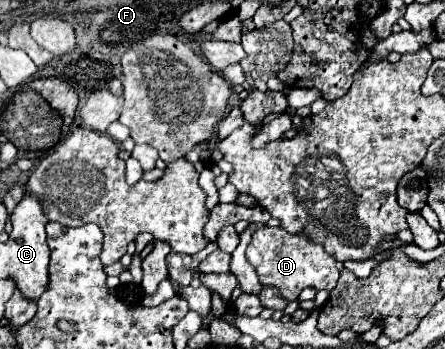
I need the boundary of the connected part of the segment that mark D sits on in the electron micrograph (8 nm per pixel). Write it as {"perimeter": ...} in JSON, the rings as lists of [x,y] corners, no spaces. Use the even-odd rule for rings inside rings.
{"perimeter":[[[260,228],[260,230],[256,230],[256,232],[252,234],[252,242],[250,242],[248,250],[246,250],[246,258],[248,258],[248,262],[254,266],[254,270],[256,270],[256,274],[258,274],[258,280],[260,280],[262,284],[280,288],[280,294],[282,294],[288,302],[290,302],[290,300],[296,300],[298,294],[300,294],[306,286],[312,286],[312,288],[316,288],[316,290],[332,290],[332,288],[336,286],[336,282],[338,282],[338,276],[340,276],[340,272],[338,272],[338,268],[336,268],[334,256],[326,254],[320,244],[310,242],[310,240],[308,240],[306,236],[302,236],[302,234],[294,234],[294,236],[292,236],[292,234],[288,234],[284,228]]]}

